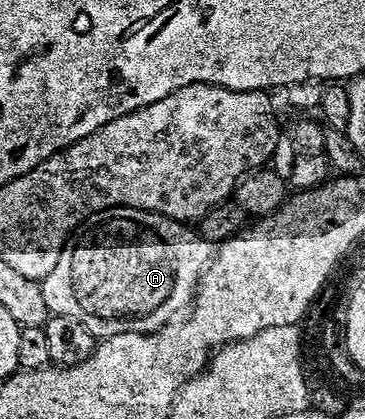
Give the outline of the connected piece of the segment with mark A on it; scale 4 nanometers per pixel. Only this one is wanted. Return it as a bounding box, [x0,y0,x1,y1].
[41,204,213,320]

